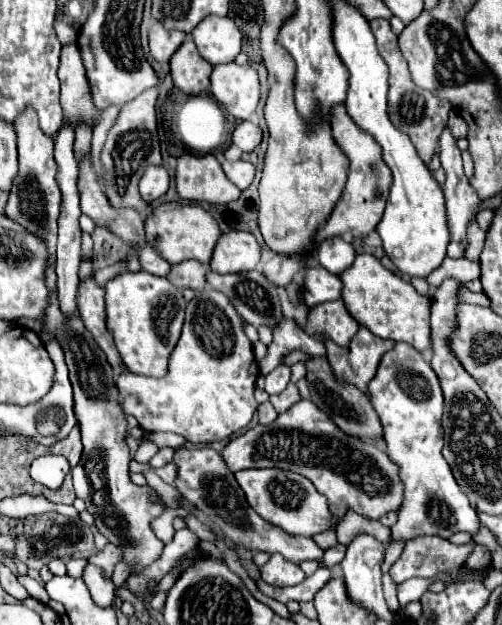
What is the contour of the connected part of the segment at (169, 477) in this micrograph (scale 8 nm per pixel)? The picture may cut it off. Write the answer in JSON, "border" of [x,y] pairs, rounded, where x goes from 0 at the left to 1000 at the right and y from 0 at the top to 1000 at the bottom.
{"border":[[[333,741],[329,747],[321,750],[305,750],[329,773],[337,776],[349,776],[349,766],[353,766],[353,750],[349,750],[349,741]]]}

